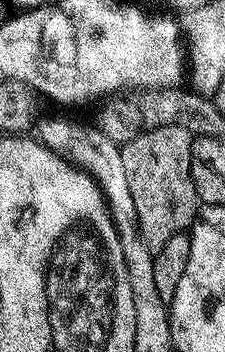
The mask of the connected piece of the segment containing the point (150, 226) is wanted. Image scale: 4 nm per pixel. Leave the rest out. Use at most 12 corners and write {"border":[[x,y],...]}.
{"border":[[190,131],[122,143],[139,236],[153,255],[201,209]]}

